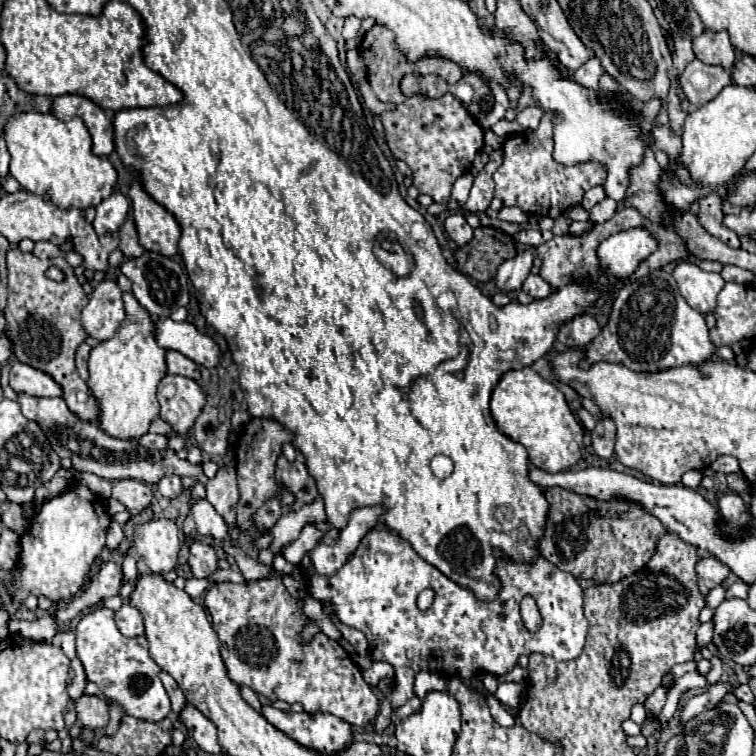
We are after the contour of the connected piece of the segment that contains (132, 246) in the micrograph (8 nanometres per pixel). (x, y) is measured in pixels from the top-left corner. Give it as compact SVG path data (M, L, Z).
M128 218L122 226L120 226L120 244L118 248L122 250L122 254L126 258L136 258L138 254L144 252L144 248L138 242L138 234L136 234L136 226L132 222L132 218Z

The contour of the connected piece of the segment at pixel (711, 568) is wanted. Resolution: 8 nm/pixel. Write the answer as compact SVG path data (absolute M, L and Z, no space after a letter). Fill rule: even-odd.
M708 556L708 558L700 558L696 562L696 574L698 574L698 586L700 586L700 592L706 596L714 586L722 584L728 576L730 568L720 562L718 558L714 556Z

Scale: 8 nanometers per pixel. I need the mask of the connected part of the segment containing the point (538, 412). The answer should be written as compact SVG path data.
M530 366L508 370L492 390L490 412L498 430L528 450L530 462L546 472L558 472L574 466L582 457L584 428L570 412L564 394L544 380Z

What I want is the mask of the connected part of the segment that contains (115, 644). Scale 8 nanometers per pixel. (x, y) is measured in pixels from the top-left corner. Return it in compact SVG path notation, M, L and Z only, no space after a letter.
M94 608L82 616L76 626L76 652L84 664L88 680L102 690L104 700L122 706L124 714L148 722L160 722L172 712L168 694L158 678L160 668L148 652L146 636L128 638L120 634L114 620L114 610Z

